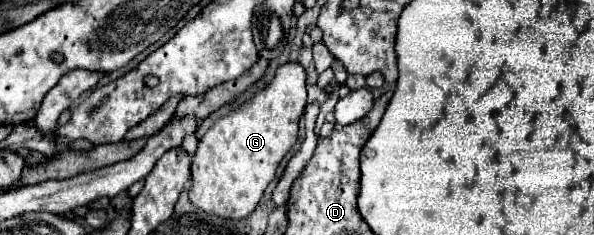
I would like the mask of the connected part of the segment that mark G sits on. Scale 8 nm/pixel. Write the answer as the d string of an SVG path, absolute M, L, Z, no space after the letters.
M300 62L280 64L272 82L248 102L212 124L192 156L190 200L200 210L226 218L244 218L262 198L286 152L298 138L298 120L306 108L306 72Z

